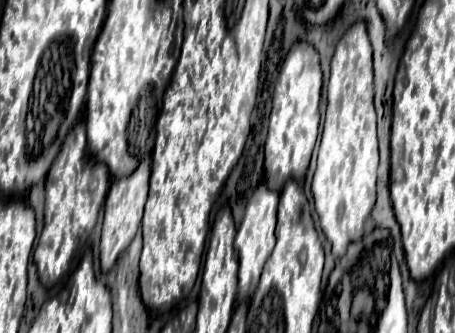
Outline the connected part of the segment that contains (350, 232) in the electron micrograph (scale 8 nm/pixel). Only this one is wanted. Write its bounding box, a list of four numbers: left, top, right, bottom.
[312,22,378,258]

